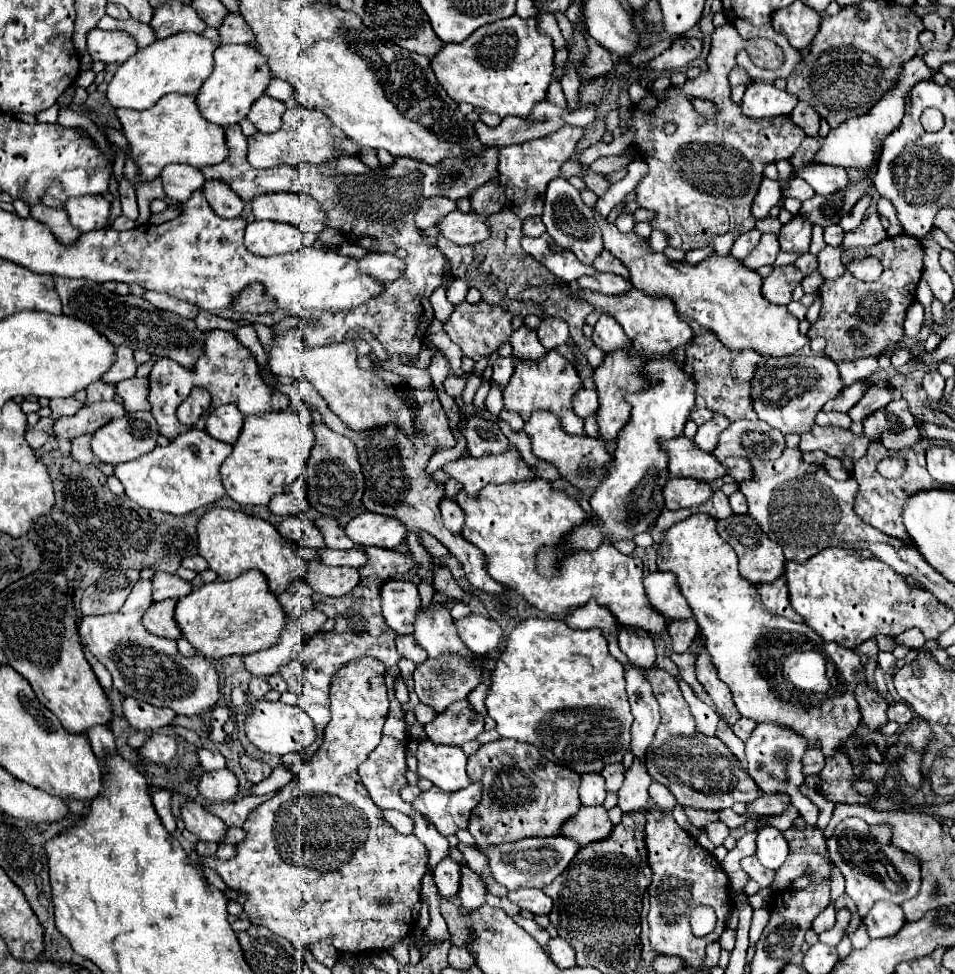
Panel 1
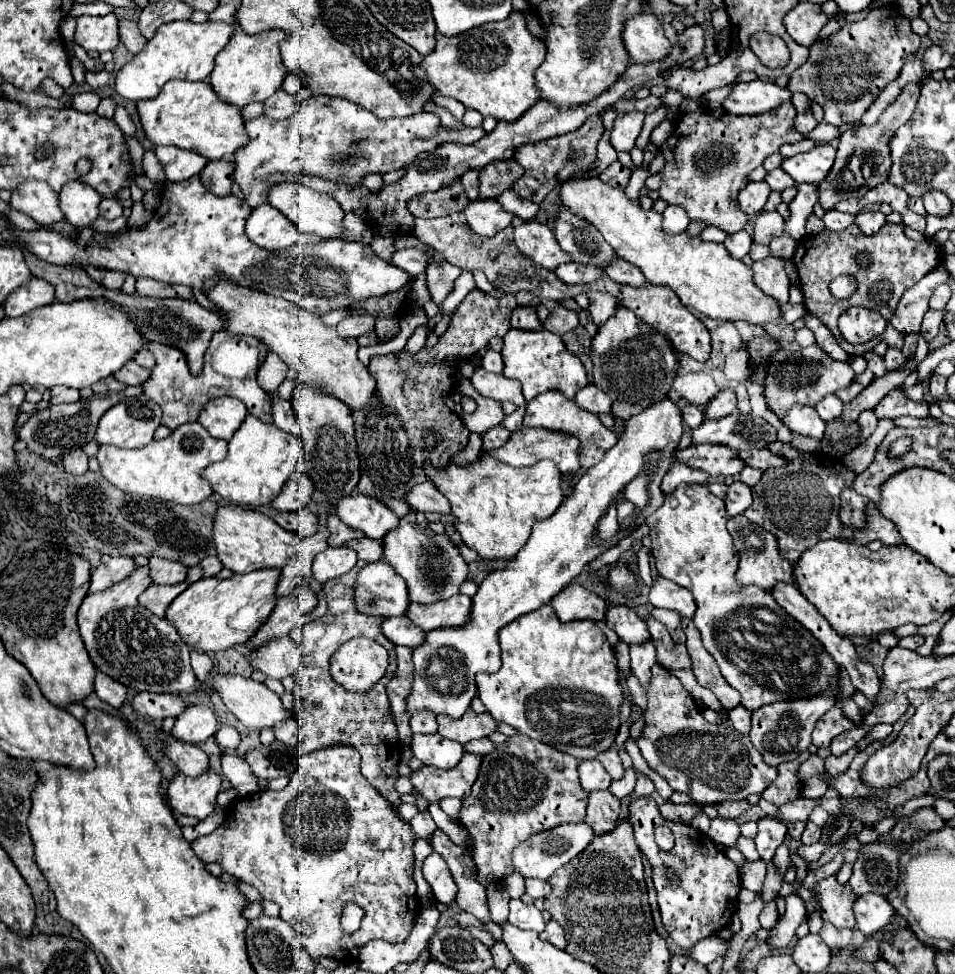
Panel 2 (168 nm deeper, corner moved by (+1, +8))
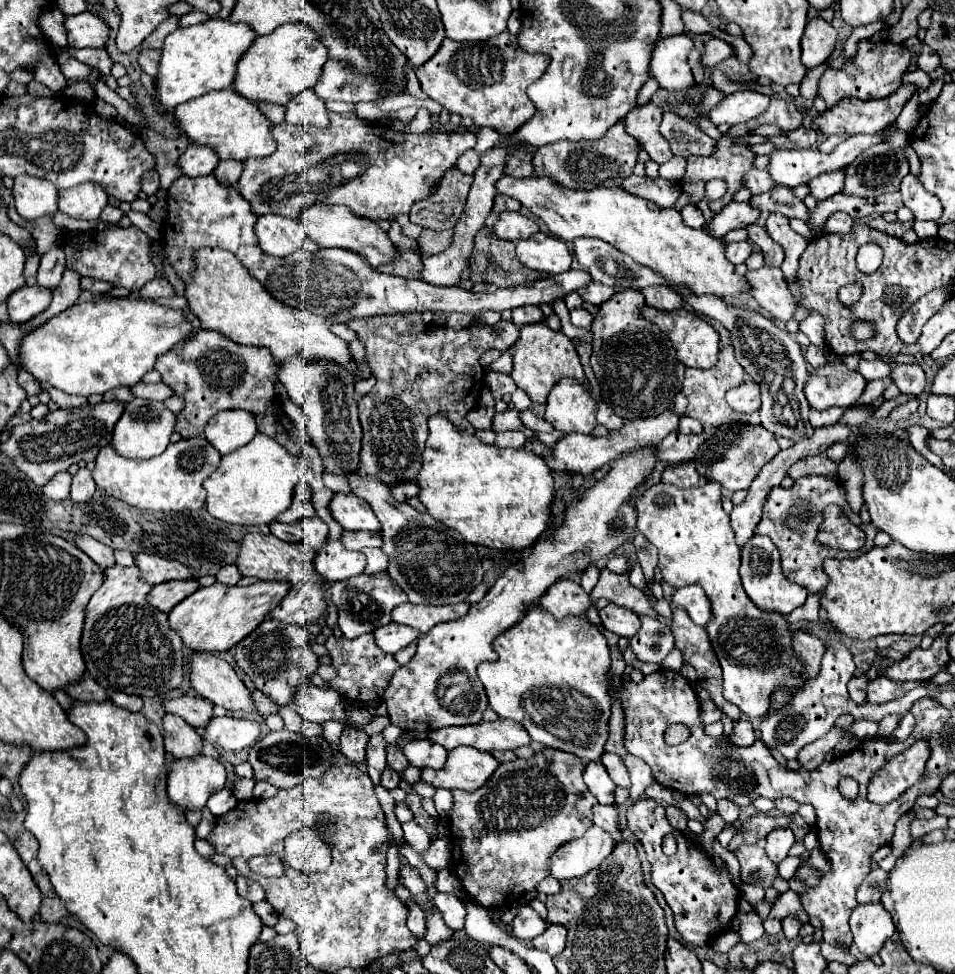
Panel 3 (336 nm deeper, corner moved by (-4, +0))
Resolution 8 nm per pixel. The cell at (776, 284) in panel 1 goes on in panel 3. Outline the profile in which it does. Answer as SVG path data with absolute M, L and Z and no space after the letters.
M763 266L759 270L745 274L747 284L751 286L751 296L761 308L765 308L775 320L787 322L795 314L795 300L787 288L781 268Z

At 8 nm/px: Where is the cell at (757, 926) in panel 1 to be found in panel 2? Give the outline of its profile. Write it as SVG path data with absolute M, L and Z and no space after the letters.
M768 902L764 904L764 910L760 912L760 924L762 928L770 928L774 922L778 920L778 910L776 910L776 902Z

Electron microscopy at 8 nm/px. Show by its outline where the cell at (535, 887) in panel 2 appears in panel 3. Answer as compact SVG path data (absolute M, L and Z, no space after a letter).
M553 876L543 878L543 880L539 882L539 886L537 886L537 892L543 892L543 894L555 894L555 892L559 892L559 890L561 890L561 882L559 882L557 878L553 878Z

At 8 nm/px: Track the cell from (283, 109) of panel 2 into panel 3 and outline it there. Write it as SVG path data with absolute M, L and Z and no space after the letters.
M307 88L301 94L297 94L295 98L291 98L291 102L287 102L285 122L327 128L329 126L327 108L323 100L313 92L313 88Z

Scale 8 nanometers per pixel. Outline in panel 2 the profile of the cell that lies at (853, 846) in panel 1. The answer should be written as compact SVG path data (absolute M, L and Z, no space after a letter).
M902 842L900 848L892 848L888 844L862 844L860 854L854 862L852 876L848 884L852 890L862 896L868 892L878 892L888 896L900 882L898 860L900 854L906 852L912 842Z

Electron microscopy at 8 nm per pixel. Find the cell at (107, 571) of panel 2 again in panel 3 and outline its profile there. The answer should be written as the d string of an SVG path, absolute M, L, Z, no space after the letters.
M77 534L77 538L75 538L75 546L81 548L81 550L83 550L95 564L99 564L101 568L103 568L103 566L111 566L111 564L115 564L113 550L111 550L109 546L105 546L105 544L101 544L101 542L93 540L93 538L87 536L87 534Z

